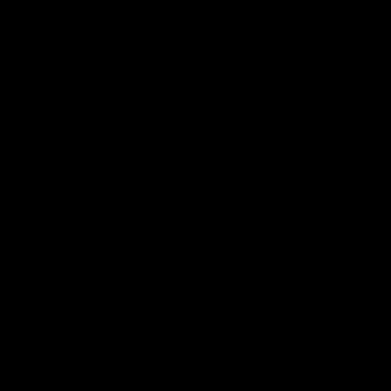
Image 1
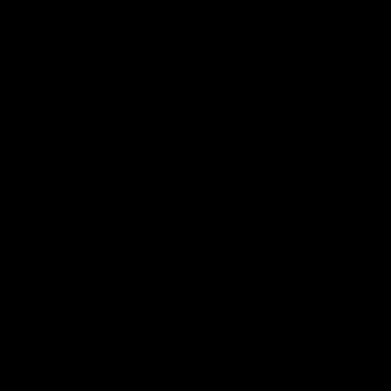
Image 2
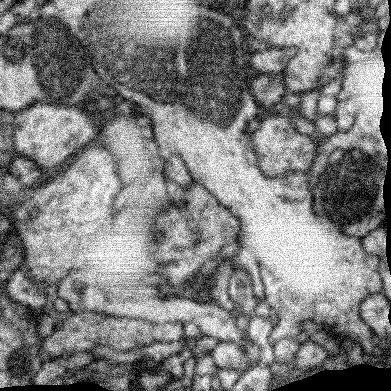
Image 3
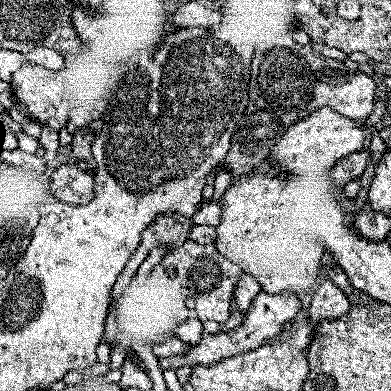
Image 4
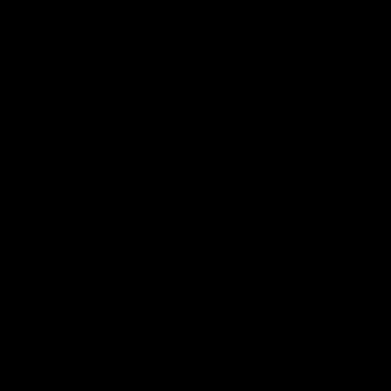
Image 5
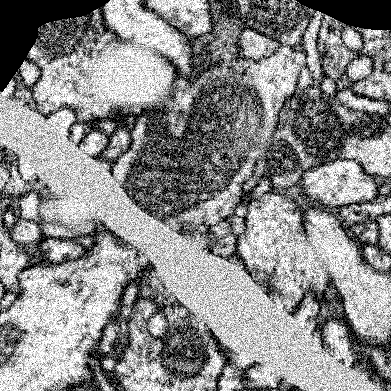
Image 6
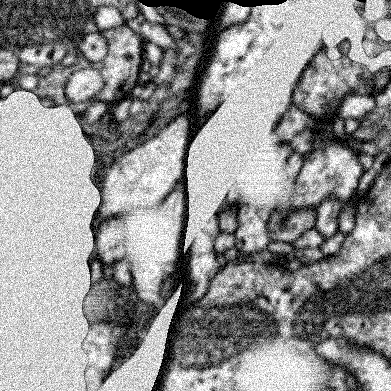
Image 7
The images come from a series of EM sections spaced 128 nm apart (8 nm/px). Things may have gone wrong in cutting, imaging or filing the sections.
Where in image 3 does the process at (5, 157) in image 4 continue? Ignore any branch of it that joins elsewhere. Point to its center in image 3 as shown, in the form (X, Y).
(344, 115)

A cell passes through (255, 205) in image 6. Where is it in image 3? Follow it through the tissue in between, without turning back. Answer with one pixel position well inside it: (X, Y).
(62, 219)

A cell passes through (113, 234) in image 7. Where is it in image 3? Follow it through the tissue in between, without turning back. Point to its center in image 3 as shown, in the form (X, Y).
(95, 291)

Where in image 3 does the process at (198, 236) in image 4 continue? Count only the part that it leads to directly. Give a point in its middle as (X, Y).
(131, 195)

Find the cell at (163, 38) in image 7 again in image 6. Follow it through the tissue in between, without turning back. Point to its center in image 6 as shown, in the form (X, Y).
(252, 45)

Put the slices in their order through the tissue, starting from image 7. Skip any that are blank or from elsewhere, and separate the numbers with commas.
7, 6, 4, 3

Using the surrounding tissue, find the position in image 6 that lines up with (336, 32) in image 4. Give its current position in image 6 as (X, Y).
(367, 73)

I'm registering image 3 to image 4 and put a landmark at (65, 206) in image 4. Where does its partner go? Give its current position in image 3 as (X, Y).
(285, 166)

